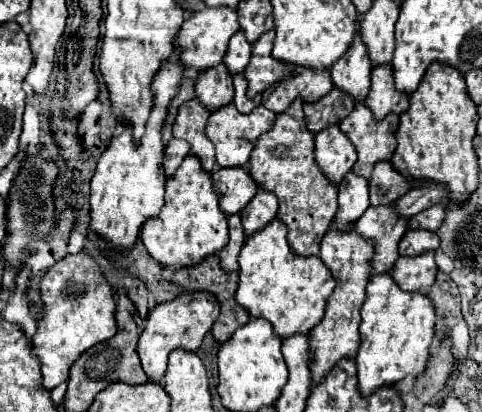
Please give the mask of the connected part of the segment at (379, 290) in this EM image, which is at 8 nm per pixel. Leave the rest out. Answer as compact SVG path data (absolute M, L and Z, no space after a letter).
M390 273L372 275L362 305L362 345L356 355L358 387L362 395L370 395L378 387L398 383L406 375L418 375L428 361L428 349L434 339L436 311L424 293L402 291Z

